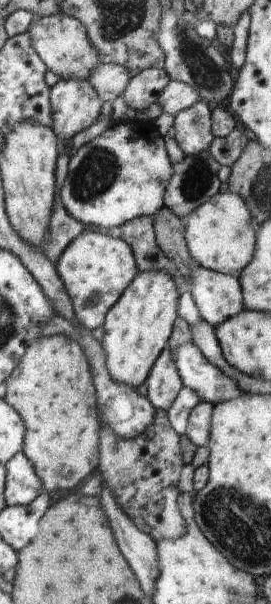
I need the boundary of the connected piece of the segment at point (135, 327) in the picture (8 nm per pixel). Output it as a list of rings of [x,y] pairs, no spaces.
[[[166,270],[139,271],[120,299],[105,315],[104,336],[101,340],[106,354],[106,365],[111,378],[137,389],[146,381],[160,353],[168,347],[174,322],[178,315],[181,292]]]

